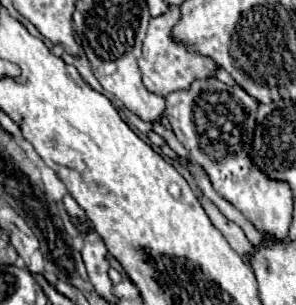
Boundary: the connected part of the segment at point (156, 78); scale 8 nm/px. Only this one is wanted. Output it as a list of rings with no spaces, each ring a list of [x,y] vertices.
[[[171,5],[165,15],[151,19],[147,37],[143,41],[143,55],[139,59],[139,69],[143,73],[145,87],[151,93],[157,93],[161,97],[167,97],[171,91],[177,91],[177,89],[187,89],[197,77],[211,77],[213,69],[217,69],[217,65],[209,61],[209,57],[201,57],[199,53],[193,53],[191,49],[185,49],[183,45],[177,45],[177,41],[173,41],[171,29],[177,21],[179,21],[177,5]]]

